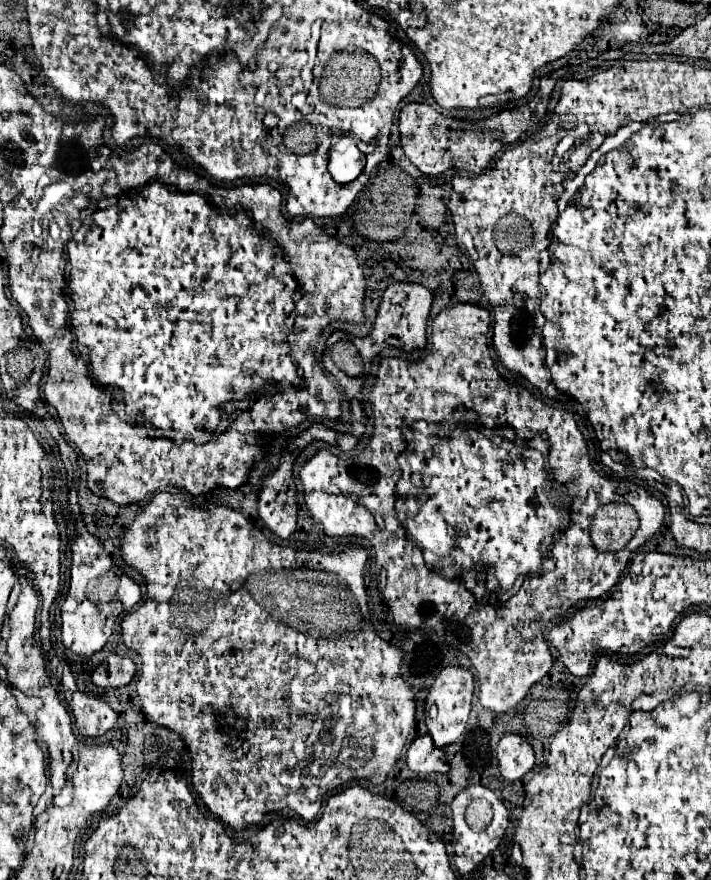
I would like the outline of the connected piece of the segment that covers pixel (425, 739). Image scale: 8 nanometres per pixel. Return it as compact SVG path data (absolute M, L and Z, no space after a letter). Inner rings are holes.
M420 735L412 741L408 755L406 755L406 763L414 773L426 775L426 773L446 773L448 771L448 763L446 763L446 755L442 749L438 749L430 735Z

